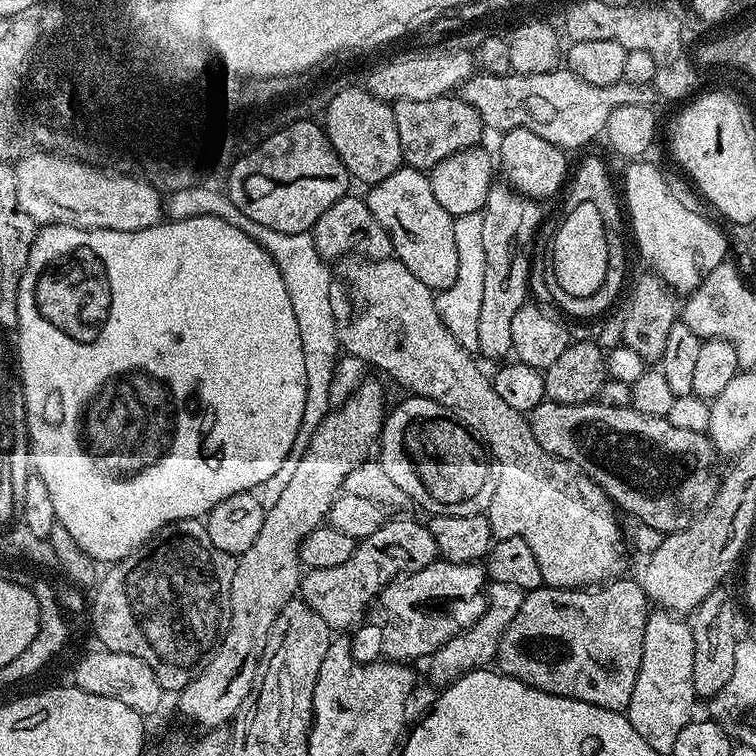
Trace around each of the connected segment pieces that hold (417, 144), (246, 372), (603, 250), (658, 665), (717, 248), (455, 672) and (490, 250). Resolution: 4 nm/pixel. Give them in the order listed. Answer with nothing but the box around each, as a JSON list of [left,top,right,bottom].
[[392,94,486,170],[14,216,306,562],[550,200,610,298],[626,610,698,754],[622,162,730,294],[430,583,525,686],[478,183,544,362]]

